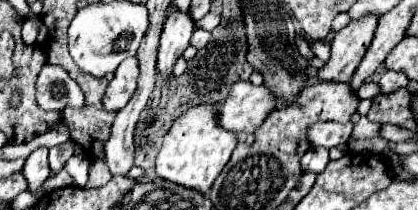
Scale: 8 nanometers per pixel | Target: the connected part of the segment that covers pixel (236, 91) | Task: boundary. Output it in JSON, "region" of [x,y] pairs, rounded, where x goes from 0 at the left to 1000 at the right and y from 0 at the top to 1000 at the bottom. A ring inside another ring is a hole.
{"region":[[[567,386],[553,405],[548,462],[524,510],[524,586],[548,624],[605,633],[658,519],[658,490],[663,462],[634,405]]]}

